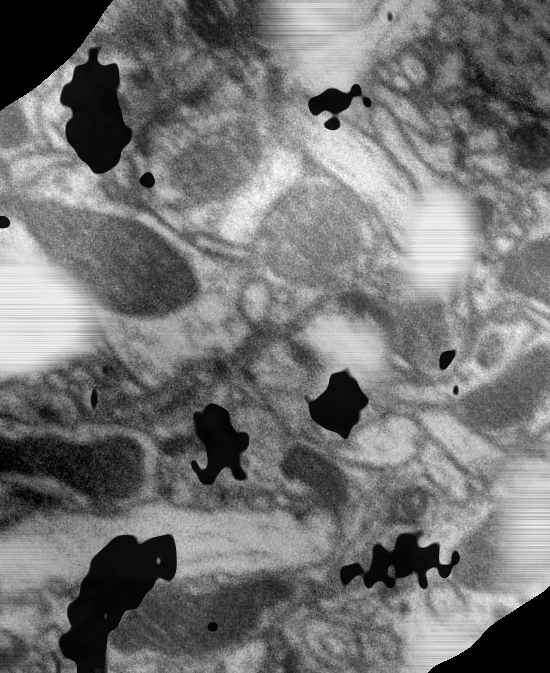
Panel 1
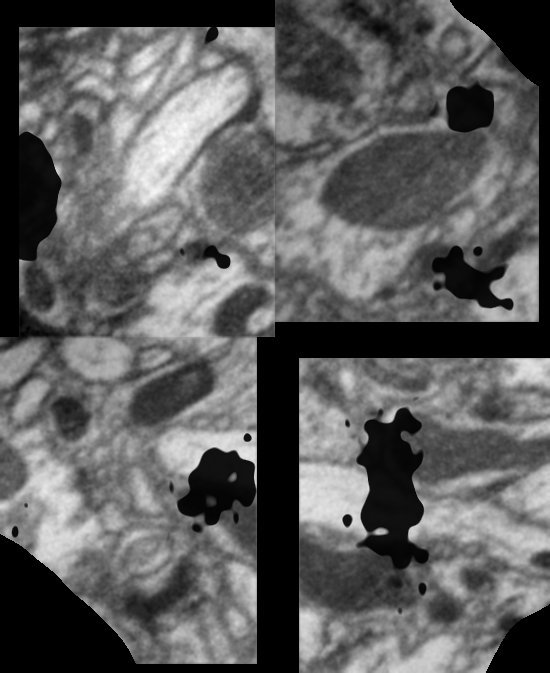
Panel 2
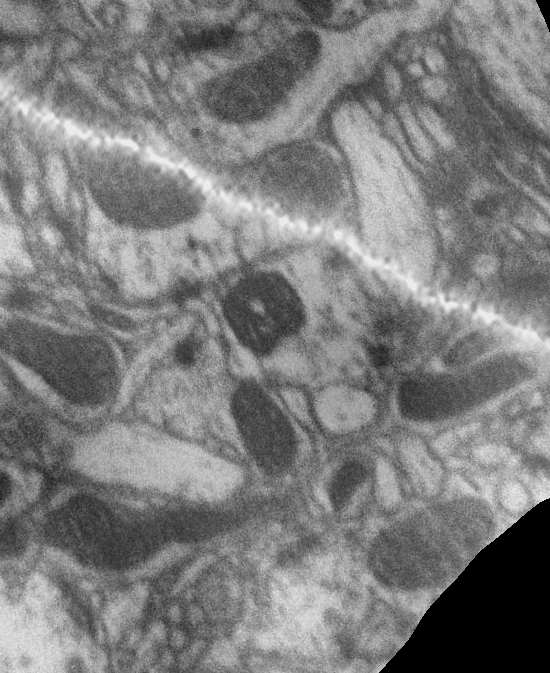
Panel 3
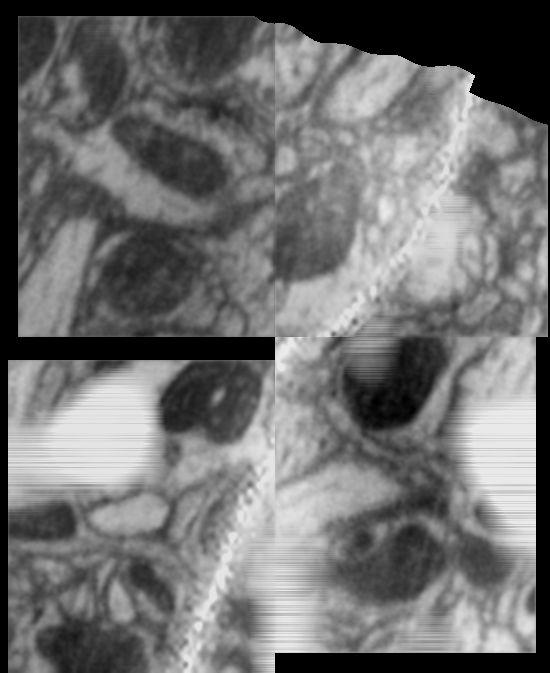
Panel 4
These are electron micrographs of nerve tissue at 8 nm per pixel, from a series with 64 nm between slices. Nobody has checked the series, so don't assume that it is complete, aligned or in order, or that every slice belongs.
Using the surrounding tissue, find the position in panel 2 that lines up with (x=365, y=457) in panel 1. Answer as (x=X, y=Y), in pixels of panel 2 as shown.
(x=126, y=373)

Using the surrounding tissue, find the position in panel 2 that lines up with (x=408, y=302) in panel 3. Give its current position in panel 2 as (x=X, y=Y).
(x=115, y=260)

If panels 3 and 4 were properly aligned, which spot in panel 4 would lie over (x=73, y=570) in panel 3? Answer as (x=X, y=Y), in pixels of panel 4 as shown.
(x=428, y=604)

